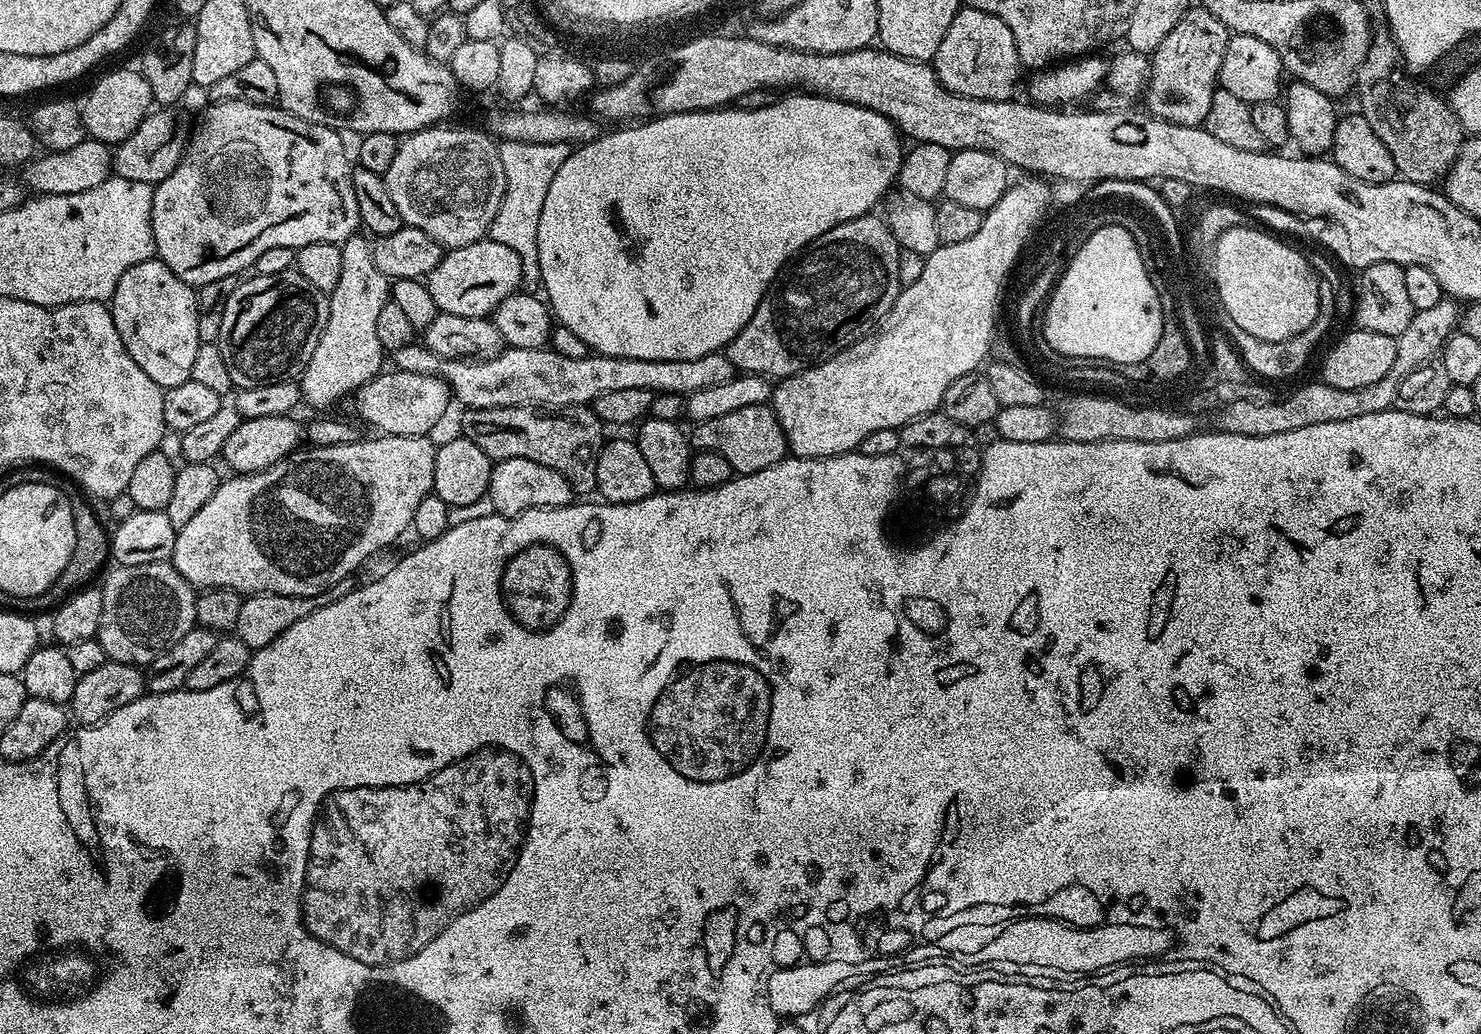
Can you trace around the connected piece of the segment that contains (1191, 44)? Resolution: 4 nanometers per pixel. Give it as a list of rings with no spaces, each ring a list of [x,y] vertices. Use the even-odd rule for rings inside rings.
[[[1189,7],[1188,12],[1182,14],[1178,26],[1174,26],[1174,30],[1162,38],[1162,46],[1151,53],[1152,73],[1148,87],[1144,89],[1143,107],[1151,115],[1170,124],[1191,128],[1203,125],[1218,87],[1229,35],[1228,28],[1222,26],[1222,22],[1218,22],[1210,10]]]

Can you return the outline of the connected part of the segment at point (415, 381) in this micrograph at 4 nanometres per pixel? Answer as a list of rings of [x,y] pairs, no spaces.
[[[381,371],[354,393],[356,412],[368,424],[376,427],[377,433],[386,436],[428,436],[431,428],[444,416],[450,401],[450,389],[443,376]]]

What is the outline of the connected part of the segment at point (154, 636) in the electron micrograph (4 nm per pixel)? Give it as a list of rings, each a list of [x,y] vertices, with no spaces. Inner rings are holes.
[[[167,560],[150,562],[146,566],[116,564],[103,573],[103,580],[104,584],[102,583],[100,588],[102,614],[95,639],[100,641],[107,659],[123,664],[147,666],[156,661],[163,652],[171,650],[174,642],[182,639],[190,629],[197,627],[197,589],[193,588],[190,582],[186,582],[186,578],[182,578],[182,574],[178,574],[178,570],[171,562]]]

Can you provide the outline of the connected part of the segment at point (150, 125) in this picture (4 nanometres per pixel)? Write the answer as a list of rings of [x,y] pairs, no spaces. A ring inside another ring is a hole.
[[[160,106],[149,111],[148,117],[122,143],[115,145],[112,154],[112,171],[130,182],[146,182],[153,186],[162,183],[174,166],[184,157],[194,131],[194,120],[180,106]]]

